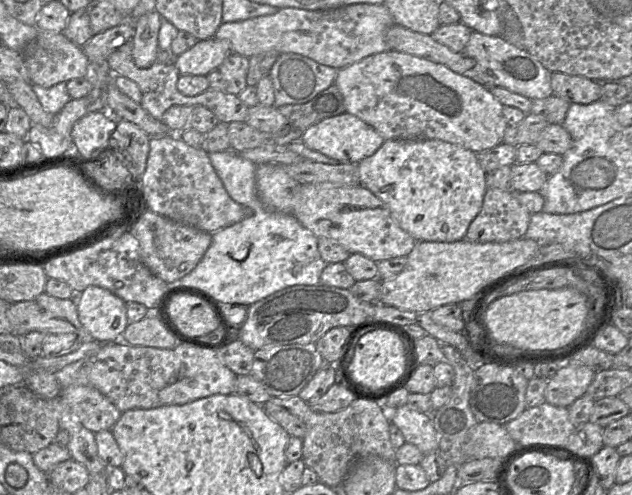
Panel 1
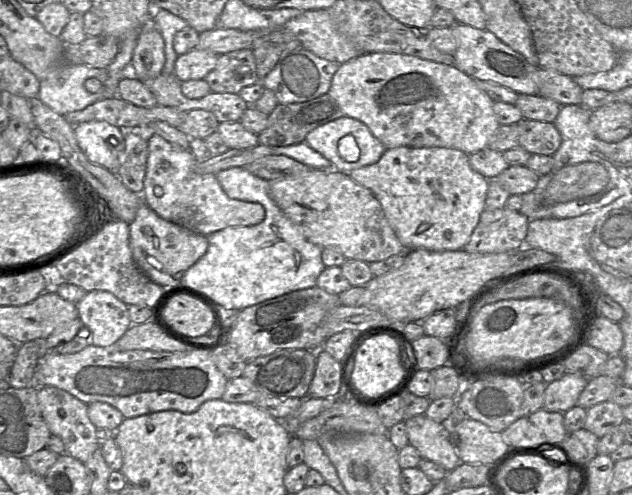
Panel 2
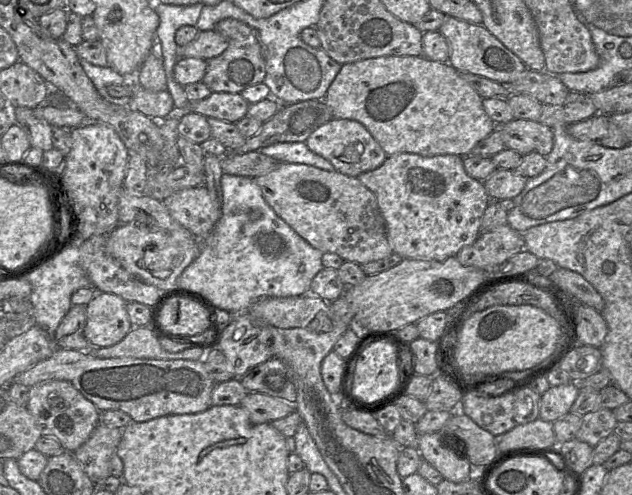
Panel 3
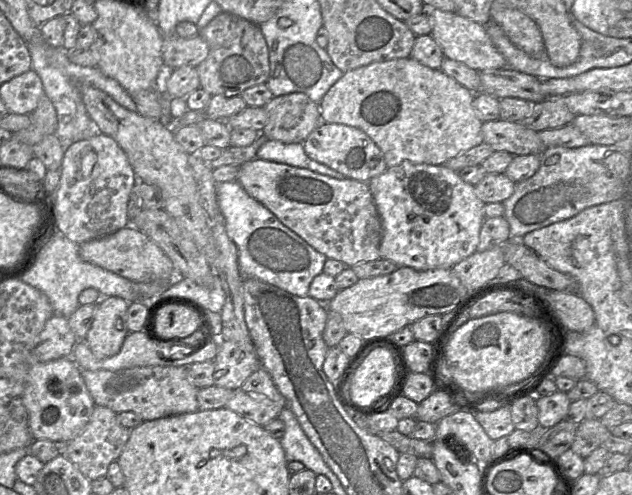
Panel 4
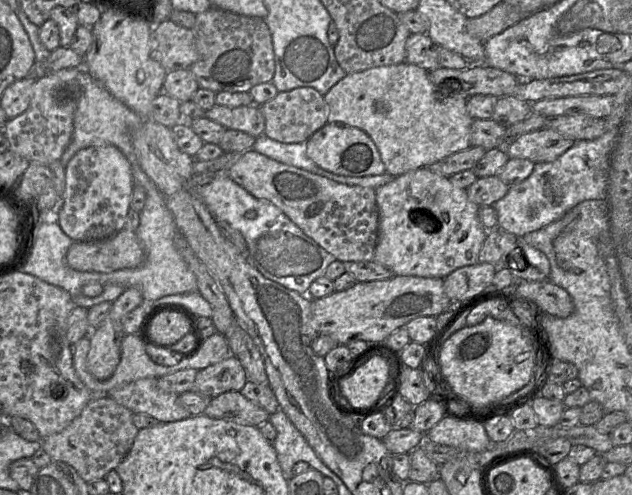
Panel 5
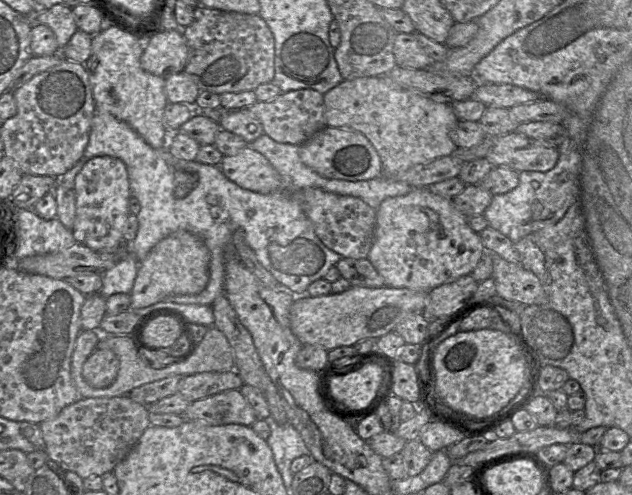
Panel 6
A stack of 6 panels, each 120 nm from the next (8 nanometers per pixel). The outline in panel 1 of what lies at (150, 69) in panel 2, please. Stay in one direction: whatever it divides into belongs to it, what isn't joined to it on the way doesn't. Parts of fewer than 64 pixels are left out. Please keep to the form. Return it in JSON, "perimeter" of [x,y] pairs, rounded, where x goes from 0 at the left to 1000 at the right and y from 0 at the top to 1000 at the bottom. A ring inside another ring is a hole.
{"perimeter":[[[247,20],[212,42],[209,117],[220,137],[236,137],[248,121],[253,46],[255,32]]]}

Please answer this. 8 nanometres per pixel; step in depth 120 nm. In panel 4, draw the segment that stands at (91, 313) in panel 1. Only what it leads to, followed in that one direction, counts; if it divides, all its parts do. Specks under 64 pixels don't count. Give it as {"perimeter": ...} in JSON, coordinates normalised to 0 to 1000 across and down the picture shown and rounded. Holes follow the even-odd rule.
{"perimeter":[[[182,598],[161,600],[134,691],[157,727],[184,717],[203,675],[201,624],[204,610]]]}

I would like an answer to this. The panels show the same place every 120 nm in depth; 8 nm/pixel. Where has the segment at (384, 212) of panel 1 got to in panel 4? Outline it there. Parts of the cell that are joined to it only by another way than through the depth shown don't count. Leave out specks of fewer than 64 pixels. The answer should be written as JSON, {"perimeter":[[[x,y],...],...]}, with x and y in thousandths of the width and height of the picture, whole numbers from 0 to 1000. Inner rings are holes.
{"perimeter":[[[403,317],[384,329],[378,339],[375,366],[388,382],[388,386],[422,418],[437,438],[457,463],[467,469],[472,477],[481,483],[503,509],[513,513],[517,521],[525,521],[543,529],[549,539],[560,537],[566,531],[590,527],[601,521],[601,491],[604,483],[604,451],[597,426],[590,396],[587,392],[582,368],[566,366],[560,362],[533,362],[484,339],[473,339],[448,329],[438,329],[410,317]]]}

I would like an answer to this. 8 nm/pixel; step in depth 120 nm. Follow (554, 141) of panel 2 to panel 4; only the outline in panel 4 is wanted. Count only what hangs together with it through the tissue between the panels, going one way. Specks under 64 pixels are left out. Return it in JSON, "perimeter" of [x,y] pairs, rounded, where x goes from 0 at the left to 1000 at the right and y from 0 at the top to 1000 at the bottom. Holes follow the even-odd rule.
{"perimeter":[[[793,240],[764,246],[761,271],[764,287],[782,305],[801,305],[812,315],[854,313],[862,303],[851,267],[823,246]]]}

